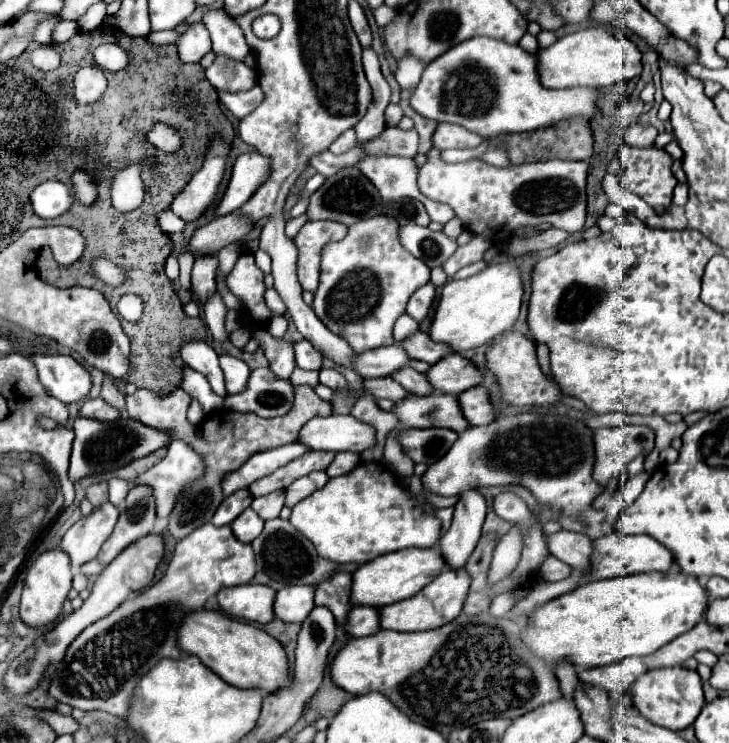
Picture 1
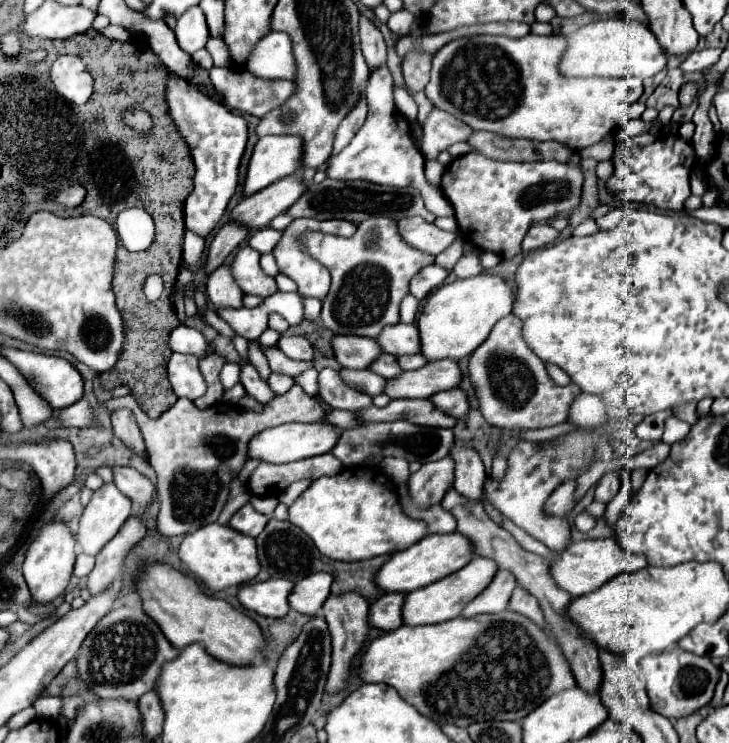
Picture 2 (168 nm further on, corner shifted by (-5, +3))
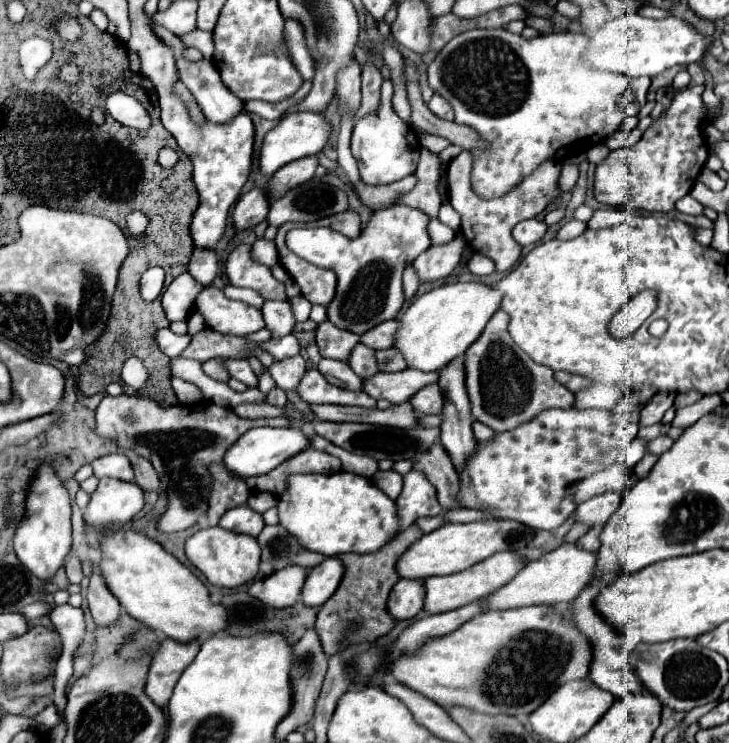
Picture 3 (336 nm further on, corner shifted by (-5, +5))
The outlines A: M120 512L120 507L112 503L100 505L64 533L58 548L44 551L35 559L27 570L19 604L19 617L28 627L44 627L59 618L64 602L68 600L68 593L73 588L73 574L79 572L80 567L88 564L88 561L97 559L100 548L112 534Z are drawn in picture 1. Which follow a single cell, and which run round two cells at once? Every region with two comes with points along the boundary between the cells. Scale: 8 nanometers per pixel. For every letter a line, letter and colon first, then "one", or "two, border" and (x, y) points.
A: two, border (58, 548), (68, 557), (70, 567), (74, 572)

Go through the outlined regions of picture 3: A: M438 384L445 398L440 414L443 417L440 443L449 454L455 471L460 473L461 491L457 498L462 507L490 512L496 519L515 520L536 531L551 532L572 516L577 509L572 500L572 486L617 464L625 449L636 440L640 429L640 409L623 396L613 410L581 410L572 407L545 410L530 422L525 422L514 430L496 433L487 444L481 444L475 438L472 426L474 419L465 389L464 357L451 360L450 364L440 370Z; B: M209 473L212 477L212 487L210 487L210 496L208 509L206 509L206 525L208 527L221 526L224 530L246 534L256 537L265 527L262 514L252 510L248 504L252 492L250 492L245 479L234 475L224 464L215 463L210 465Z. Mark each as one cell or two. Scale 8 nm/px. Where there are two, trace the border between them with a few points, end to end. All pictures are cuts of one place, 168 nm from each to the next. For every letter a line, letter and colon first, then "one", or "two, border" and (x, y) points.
A: two, border (477, 442), (473, 455), (460, 473)
B: two, border (245, 503), (231, 507), (219, 519), (218, 524)

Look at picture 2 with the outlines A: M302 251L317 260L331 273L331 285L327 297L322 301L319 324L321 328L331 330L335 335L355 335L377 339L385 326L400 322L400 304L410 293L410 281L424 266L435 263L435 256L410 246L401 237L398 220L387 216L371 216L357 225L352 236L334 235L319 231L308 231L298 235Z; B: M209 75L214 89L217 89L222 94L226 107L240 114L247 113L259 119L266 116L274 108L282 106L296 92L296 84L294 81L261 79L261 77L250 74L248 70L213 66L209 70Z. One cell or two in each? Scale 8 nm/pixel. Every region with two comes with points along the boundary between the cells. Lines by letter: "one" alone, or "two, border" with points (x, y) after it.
A: one
B: one

